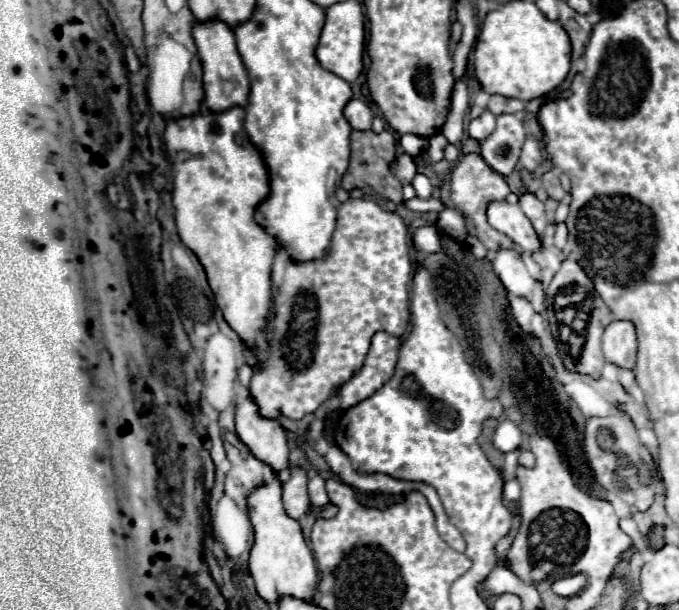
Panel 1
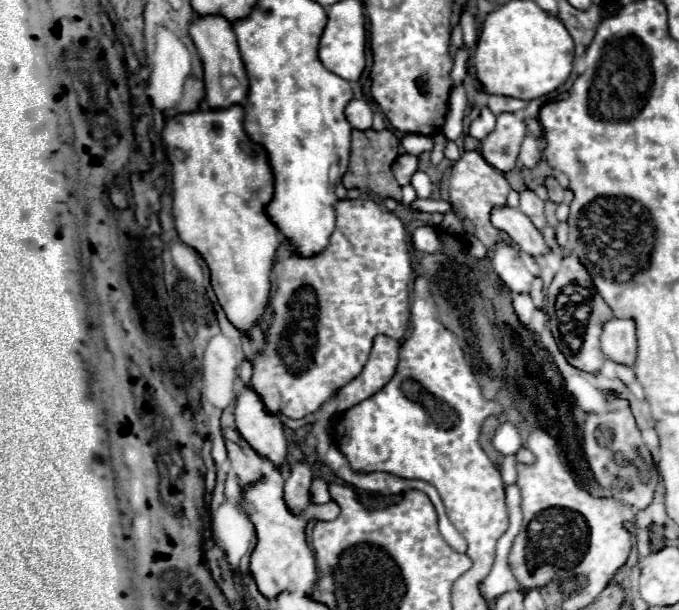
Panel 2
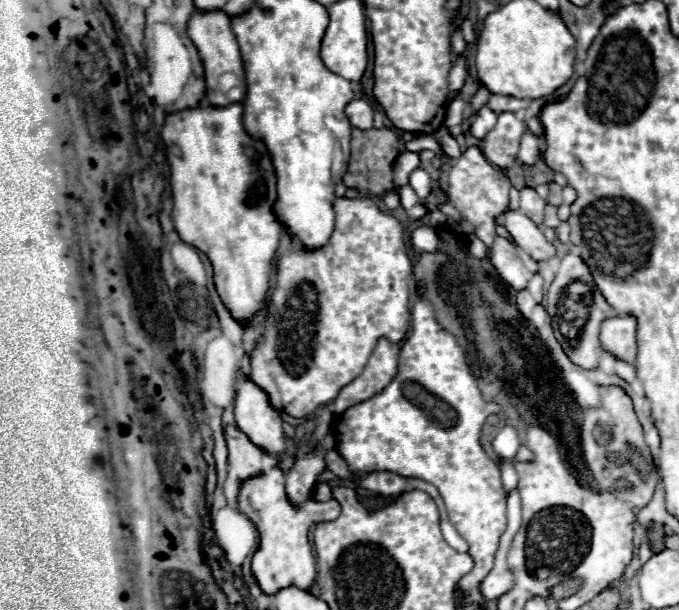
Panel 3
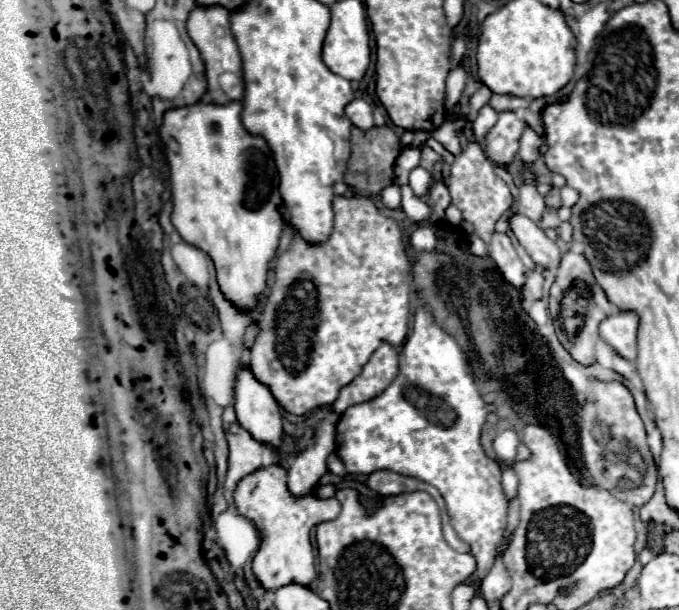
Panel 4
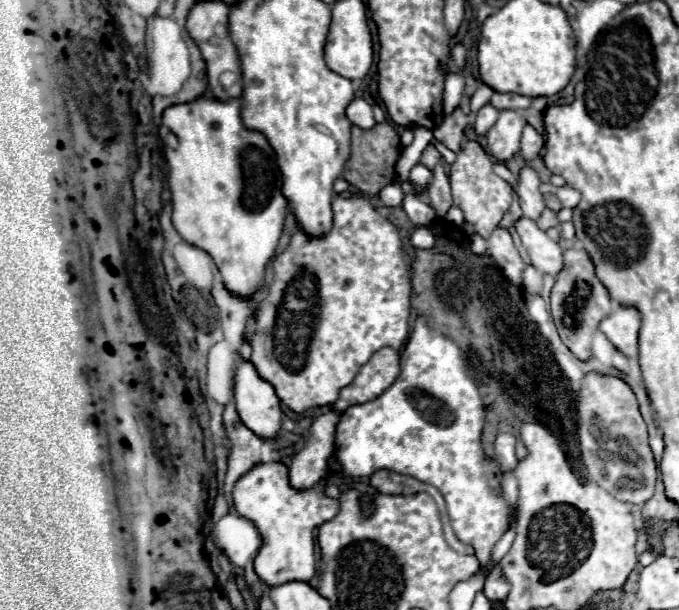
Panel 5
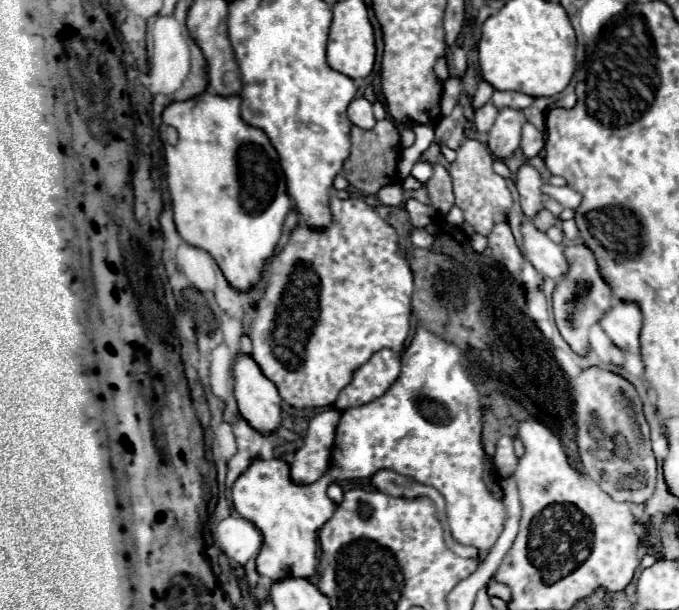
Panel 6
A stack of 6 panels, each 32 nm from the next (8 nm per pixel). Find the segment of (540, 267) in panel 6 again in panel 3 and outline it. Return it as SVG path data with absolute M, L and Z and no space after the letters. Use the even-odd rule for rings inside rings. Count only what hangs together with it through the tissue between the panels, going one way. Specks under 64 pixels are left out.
M508 208L502 214L498 214L494 222L504 226L510 232L510 236L514 238L514 242L524 252L528 252L534 260L546 260L556 254L556 248L546 240L542 230L528 216L524 216L520 210Z

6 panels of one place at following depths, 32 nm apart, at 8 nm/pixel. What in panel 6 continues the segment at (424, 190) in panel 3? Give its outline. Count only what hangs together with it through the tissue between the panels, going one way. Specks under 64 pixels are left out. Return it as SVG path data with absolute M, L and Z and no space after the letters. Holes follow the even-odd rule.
M418 162L414 168L412 168L412 172L410 172L410 176L412 178L416 178L418 182L422 182L422 184L426 184L428 182L428 178L432 176L432 166L428 164L428 162Z

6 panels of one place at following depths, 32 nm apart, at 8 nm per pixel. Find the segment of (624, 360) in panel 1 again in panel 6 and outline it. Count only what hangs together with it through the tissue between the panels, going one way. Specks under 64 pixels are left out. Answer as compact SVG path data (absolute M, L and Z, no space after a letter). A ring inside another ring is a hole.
M618 302L608 316L600 320L600 326L618 348L634 354L640 350L638 336L642 328L642 312L634 302Z

